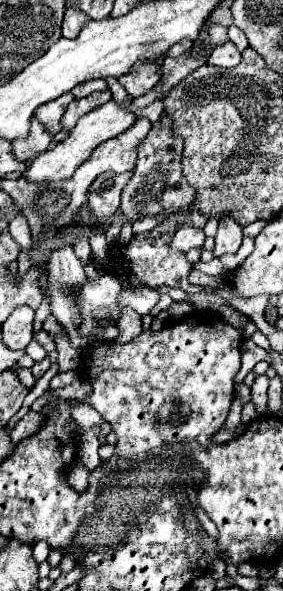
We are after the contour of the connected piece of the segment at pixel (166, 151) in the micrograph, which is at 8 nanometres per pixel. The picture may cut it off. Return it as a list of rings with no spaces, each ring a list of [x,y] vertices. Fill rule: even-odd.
[[[162,115],[162,127],[148,133],[148,137],[138,147],[138,163],[134,167],[134,175],[130,177],[128,185],[122,191],[122,211],[124,217],[130,221],[142,219],[146,215],[158,215],[164,211],[174,211],[184,205],[192,205],[196,191],[188,185],[188,181],[182,175],[180,169],[180,157],[182,157],[182,137],[172,133],[170,119]]]

